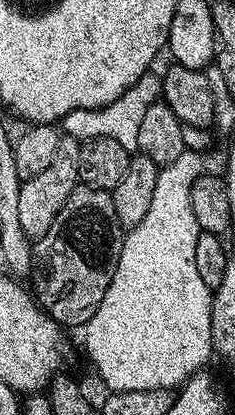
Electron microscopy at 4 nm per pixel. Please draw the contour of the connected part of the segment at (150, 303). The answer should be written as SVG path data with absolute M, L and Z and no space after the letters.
M181 155L178 161L173 163L165 163L160 167L158 173L158 181L154 185L154 197L150 200L150 213L146 213L146 217L142 217L142 221L138 221L138 225L134 225L124 235L124 244L120 250L118 257L118 265L114 269L114 277L110 281L110 285L106 289L106 297L102 297L102 305L98 305L98 309L94 313L94 317L90 317L90 321L84 324L82 334L84 334L84 351L88 354L88 359L92 362L94 370L100 374L100 379L109 388L109 392L118 391L167 391L169 389L179 388L190 376L196 374L205 366L204 362L208 358L213 358L214 348L212 345L212 292L213 290L206 287L205 282L198 277L197 266L194 263L195 245L201 233L198 221L194 217L194 209L190 209L190 189L189 183L184 181L184 165L182 165Z

